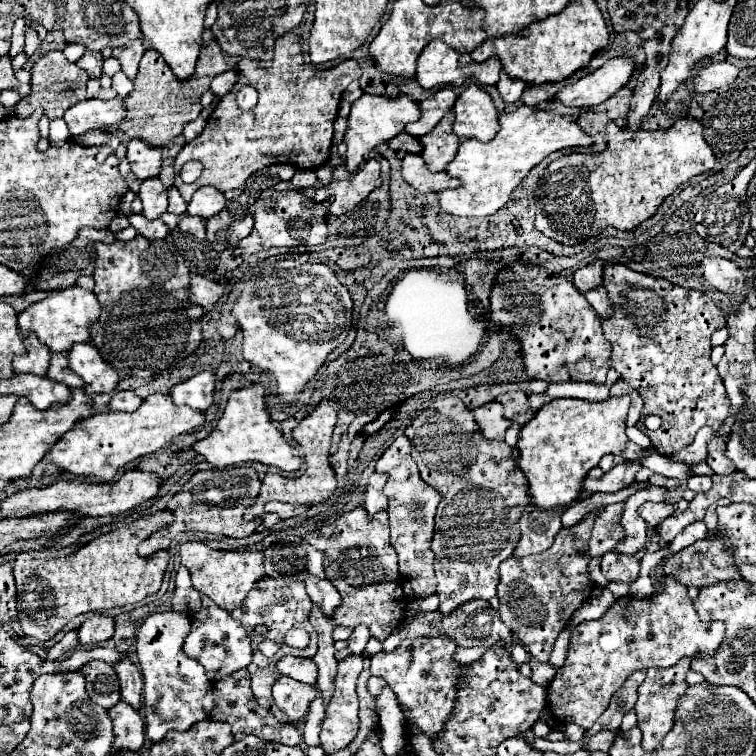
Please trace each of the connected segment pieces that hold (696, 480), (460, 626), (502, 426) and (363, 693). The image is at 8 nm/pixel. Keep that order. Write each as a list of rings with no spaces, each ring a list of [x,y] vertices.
[[[692,476],[687,481],[687,487],[694,493],[707,492],[712,487],[712,479],[709,476]]]
[[[475,601],[475,603],[465,603],[463,607],[459,607],[459,611],[453,611],[451,615],[439,615],[439,611],[433,613],[425,613],[425,615],[417,615],[415,621],[397,627],[387,641],[383,641],[383,651],[393,651],[403,639],[415,639],[415,637],[451,637],[455,639],[457,645],[461,647],[493,647],[495,643],[503,643],[505,647],[511,647],[515,643],[515,637],[511,635],[511,631],[507,631],[507,625],[499,619],[499,613],[495,609],[489,607],[487,601]]]
[[[493,401],[487,405],[481,405],[477,409],[473,409],[475,421],[479,421],[479,429],[487,439],[495,439],[495,441],[503,441],[505,431],[509,429],[511,421],[507,421],[503,417],[503,407],[501,403]]]
[[[365,659],[365,669],[359,675],[357,681],[357,695],[359,695],[359,719],[361,719],[361,729],[355,737],[355,741],[349,745],[351,753],[355,753],[361,743],[367,739],[367,735],[377,727],[377,711],[375,711],[375,699],[373,695],[367,691],[367,679],[369,679],[369,659]]]

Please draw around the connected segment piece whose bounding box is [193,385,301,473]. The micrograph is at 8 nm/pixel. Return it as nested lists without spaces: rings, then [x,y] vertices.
[[[253,385],[249,389],[233,391],[229,401],[227,401],[225,413],[219,419],[215,431],[211,431],[205,439],[197,441],[193,445],[193,449],[197,453],[201,453],[207,459],[207,463],[211,463],[215,467],[259,461],[263,465],[271,465],[271,467],[277,467],[281,471],[289,471],[289,473],[297,471],[301,467],[301,457],[299,457],[297,449],[293,449],[283,439],[277,425],[273,425],[267,409],[265,409],[263,395],[265,395],[263,385]]]

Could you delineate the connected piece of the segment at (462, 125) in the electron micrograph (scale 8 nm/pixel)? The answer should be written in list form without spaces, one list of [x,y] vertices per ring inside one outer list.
[[[469,85],[455,101],[455,135],[467,139],[475,137],[483,143],[491,141],[499,131],[499,113],[489,93],[477,85]]]

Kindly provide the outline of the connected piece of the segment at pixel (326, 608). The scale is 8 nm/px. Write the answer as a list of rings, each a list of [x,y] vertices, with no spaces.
[[[311,577],[311,579],[305,579],[305,585],[307,585],[309,599],[321,607],[325,617],[331,617],[333,611],[341,605],[341,595],[333,587],[333,583],[327,579]]]

